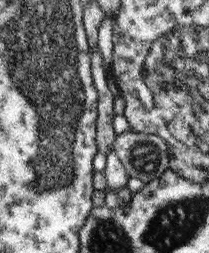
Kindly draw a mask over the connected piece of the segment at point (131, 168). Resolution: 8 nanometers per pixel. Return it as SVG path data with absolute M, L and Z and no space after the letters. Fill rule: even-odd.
M126 131L116 135L113 152L122 162L129 178L140 179L143 183L151 182L170 170L169 146L161 135Z

